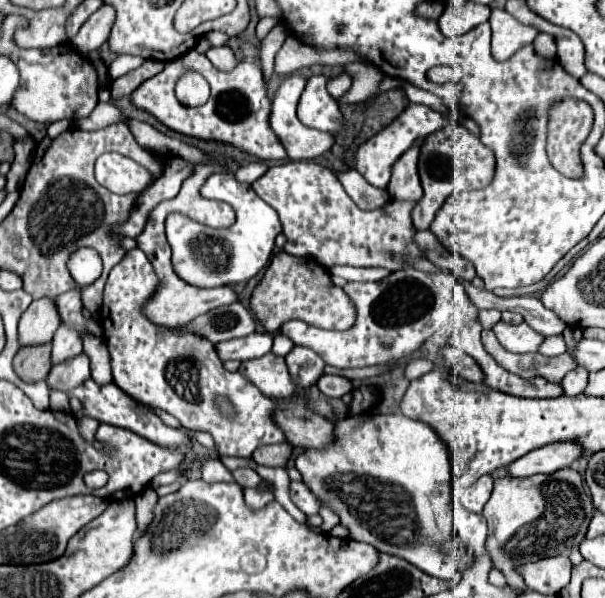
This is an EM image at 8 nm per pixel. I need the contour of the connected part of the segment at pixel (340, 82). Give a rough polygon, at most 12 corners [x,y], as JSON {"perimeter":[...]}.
{"perimeter":[[348,72],[328,82],[328,92],[334,98],[346,94],[352,86]]}

